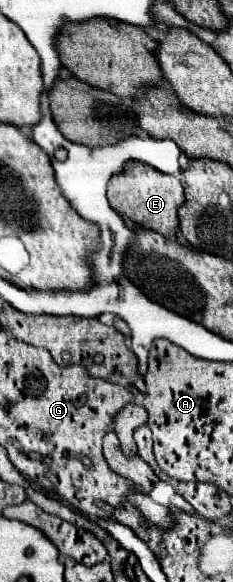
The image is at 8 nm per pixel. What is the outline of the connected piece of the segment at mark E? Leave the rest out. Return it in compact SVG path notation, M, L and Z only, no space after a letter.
M129 161L121 173L115 173L107 185L107 197L111 207L127 215L135 225L155 229L157 233L165 237L175 237L179 219L177 219L177 209L185 201L183 197L183 187L181 181L173 175L159 173L151 165L139 163L139 161Z

